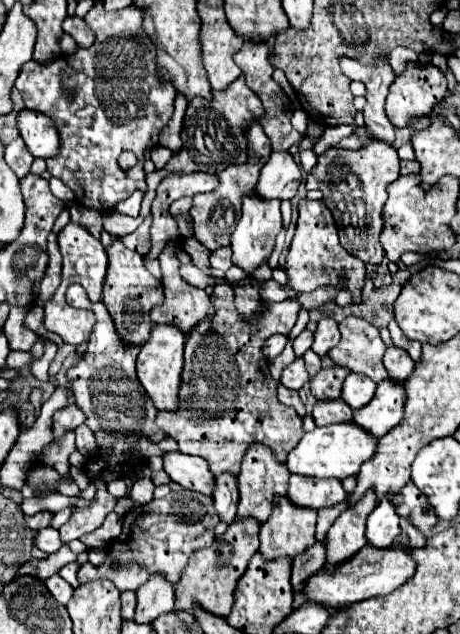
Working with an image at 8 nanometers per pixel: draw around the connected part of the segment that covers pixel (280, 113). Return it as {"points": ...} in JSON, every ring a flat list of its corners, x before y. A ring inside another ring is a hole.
{"points":[[244,42,242,48,234,54,234,62,240,66,242,74,246,76,246,84,252,88,252,92,262,100,264,104,264,118,262,118,262,128,266,136,272,142,272,150,288,150,296,142,302,140,302,134,294,130,290,124,292,118,292,102,284,94,284,90,272,80,272,66,268,64,268,48,262,46,262,42]]}

